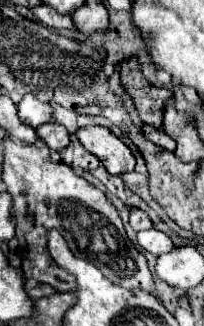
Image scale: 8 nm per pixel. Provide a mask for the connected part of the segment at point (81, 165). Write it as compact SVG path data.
M72 135L70 139L72 139L70 145L68 145L66 149L62 149L62 153L60 153L62 161L64 161L66 165L70 165L74 171L92 171L92 169L96 169L96 167L100 165L98 157L92 155L92 153L88 153L88 151L78 143L78 139L74 139L74 135Z

